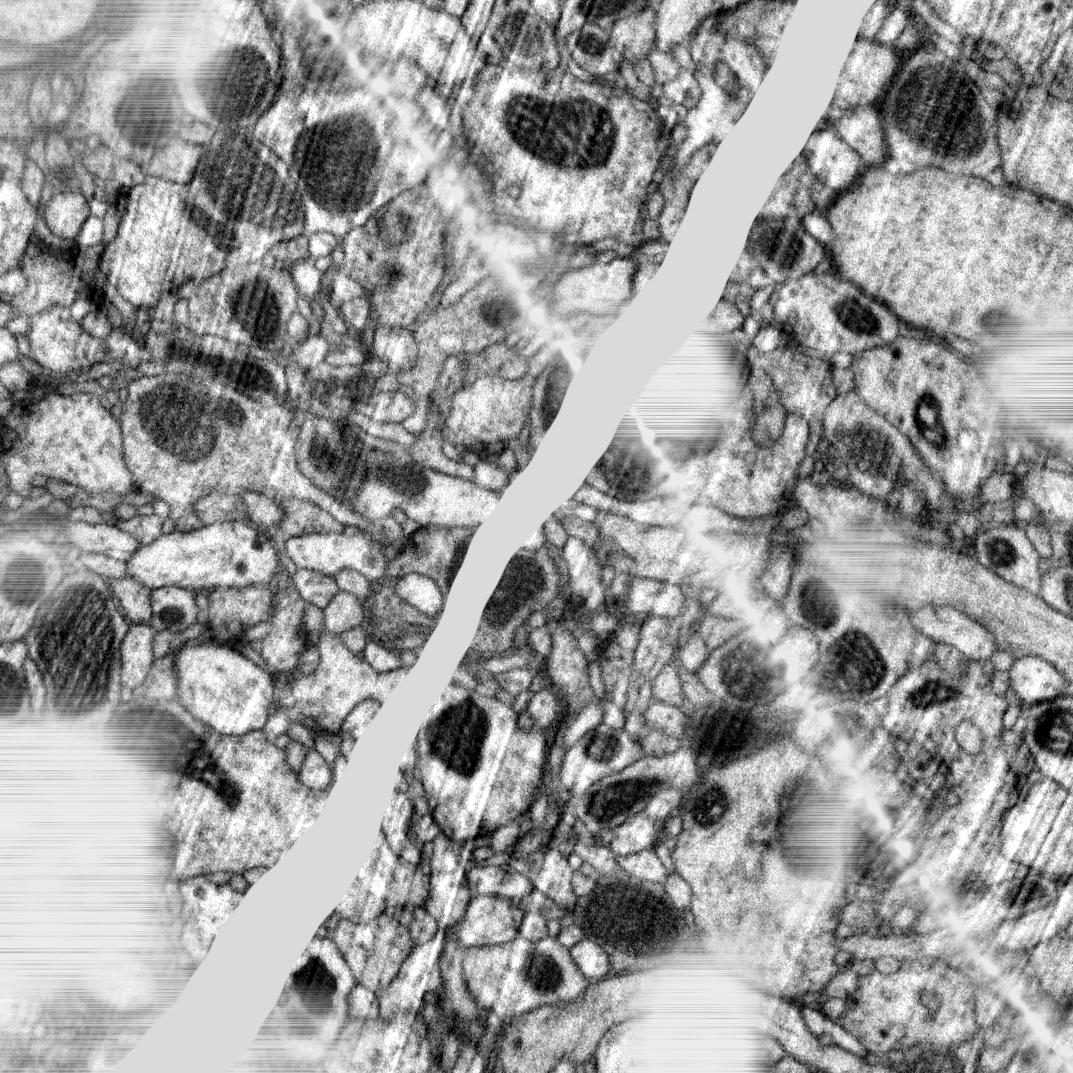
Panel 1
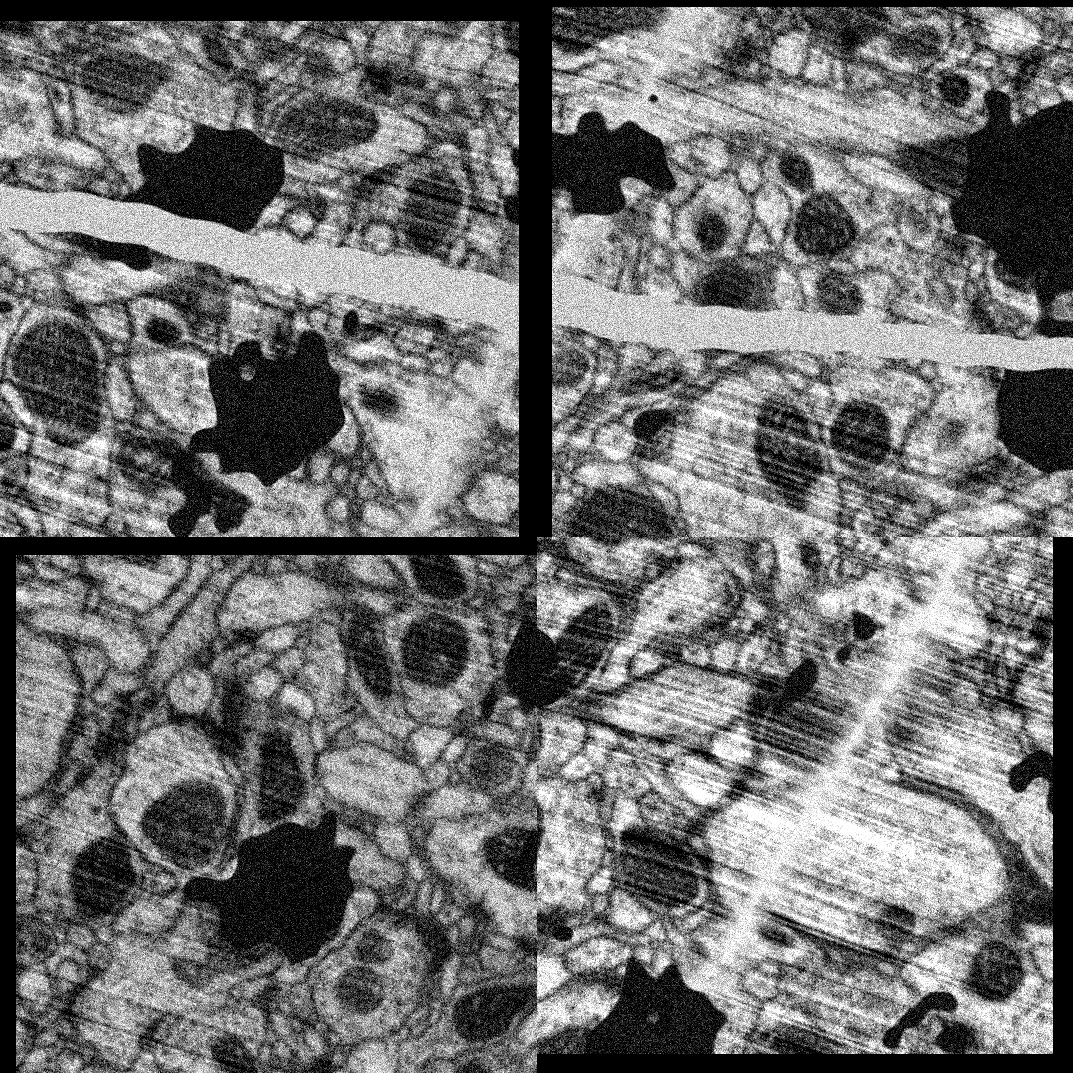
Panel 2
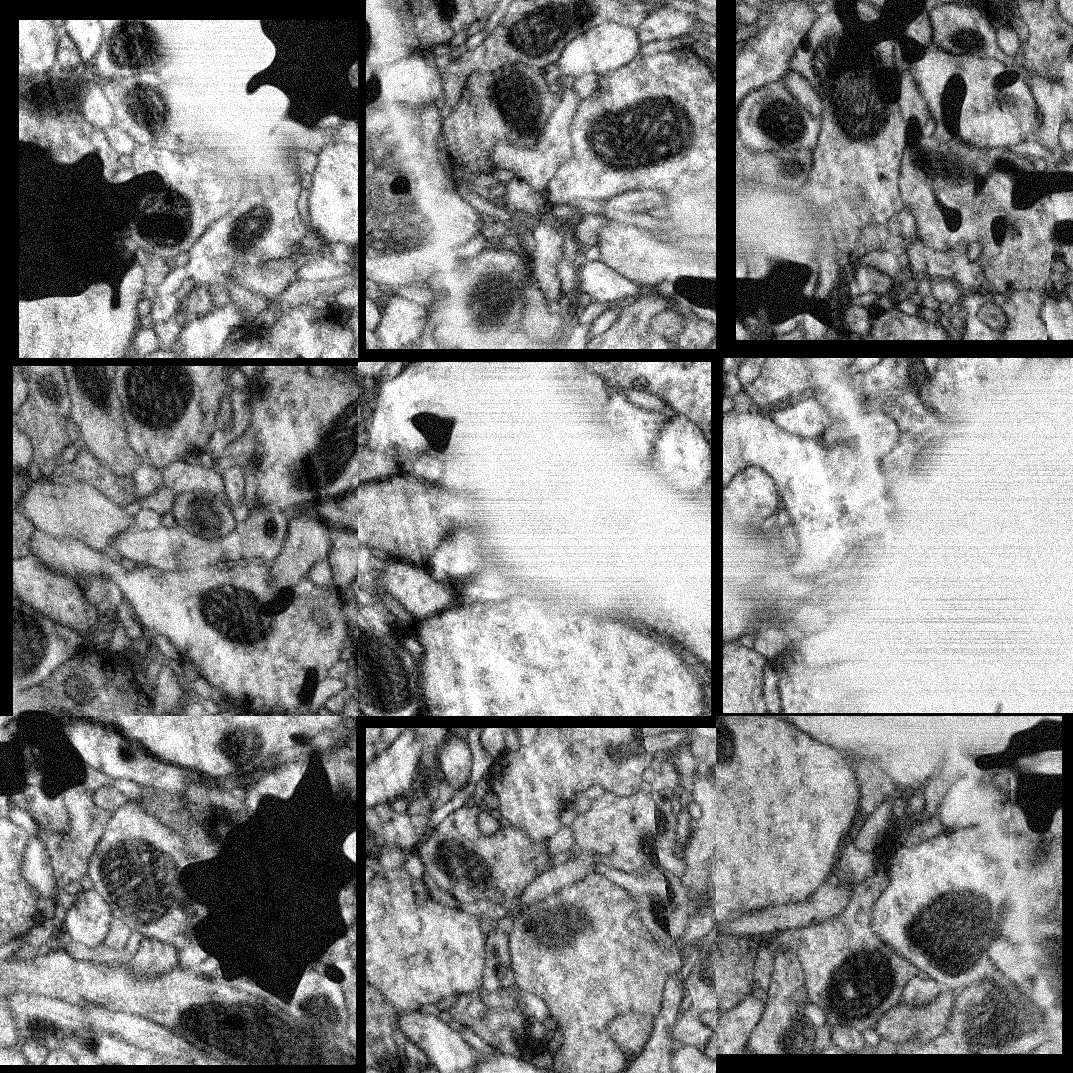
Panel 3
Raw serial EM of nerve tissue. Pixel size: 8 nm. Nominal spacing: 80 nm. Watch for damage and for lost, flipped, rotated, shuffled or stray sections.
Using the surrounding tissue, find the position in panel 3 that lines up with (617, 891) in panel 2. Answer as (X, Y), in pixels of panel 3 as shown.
(352, 695)

